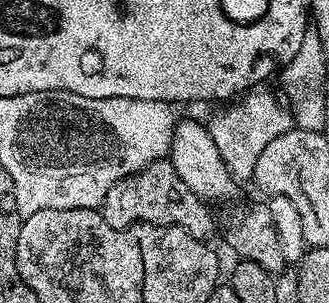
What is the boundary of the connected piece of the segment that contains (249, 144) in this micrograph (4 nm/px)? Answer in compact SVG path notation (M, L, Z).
M258 85L244 92L240 98L226 106L230 106L226 111L219 112L207 123L211 137L219 149L219 157L223 157L229 174L238 181L252 180L255 163L259 161L263 149L267 149L271 141L295 127L290 108L280 98L277 100L267 88L268 86Z

